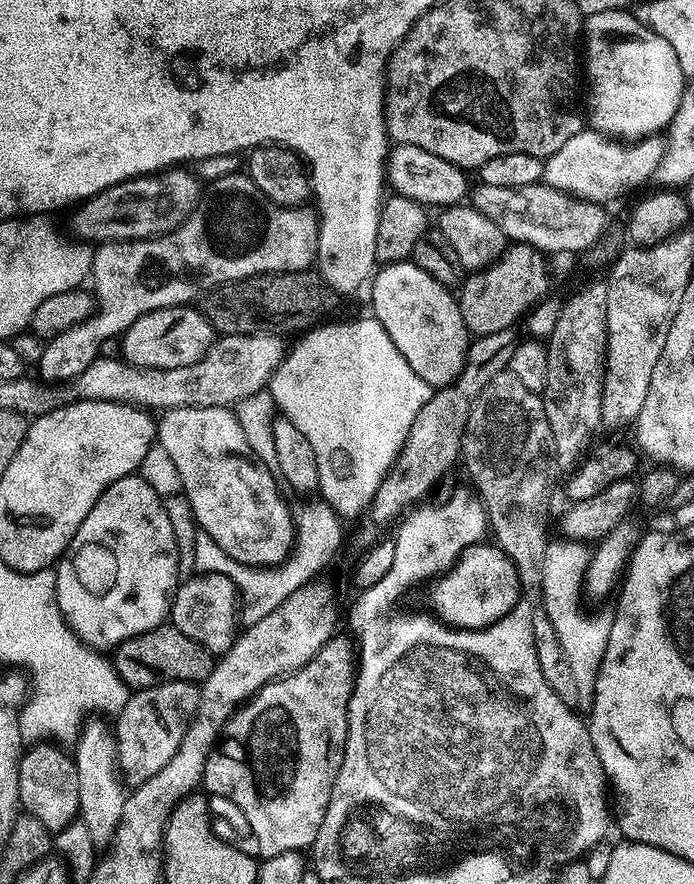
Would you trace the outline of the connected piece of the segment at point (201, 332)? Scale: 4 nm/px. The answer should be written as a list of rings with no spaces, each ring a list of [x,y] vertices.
[[[199,307],[159,308],[142,314],[142,318],[138,318],[124,331],[122,356],[128,363],[139,368],[190,366],[207,354],[217,336],[213,321]]]

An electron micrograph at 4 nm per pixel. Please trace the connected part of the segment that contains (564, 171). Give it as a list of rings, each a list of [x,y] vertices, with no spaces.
[[[595,130],[579,132],[570,142],[565,142],[562,150],[543,161],[543,183],[578,199],[607,205],[607,200],[616,200],[653,179],[659,162],[656,142],[652,138],[621,142]]]

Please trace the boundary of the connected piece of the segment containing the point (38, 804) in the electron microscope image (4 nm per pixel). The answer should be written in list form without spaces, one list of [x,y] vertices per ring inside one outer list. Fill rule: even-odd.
[[[36,742],[32,748],[20,757],[18,786],[20,787],[20,804],[29,816],[38,818],[42,826],[55,834],[61,832],[68,824],[77,819],[80,811],[78,802],[78,770],[71,755],[63,752],[63,747],[52,742]]]

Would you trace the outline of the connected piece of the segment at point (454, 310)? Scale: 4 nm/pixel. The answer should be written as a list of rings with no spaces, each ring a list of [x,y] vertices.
[[[411,262],[385,264],[371,277],[371,315],[390,334],[398,354],[410,362],[410,370],[435,390],[447,388],[458,378],[468,353],[470,333],[462,322],[460,301],[453,289]]]

